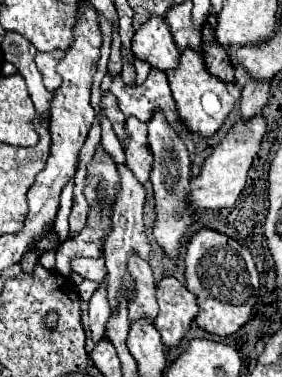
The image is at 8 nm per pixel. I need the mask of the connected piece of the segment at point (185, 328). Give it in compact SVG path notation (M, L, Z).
M164 277L156 287L156 299L160 313L154 327L162 335L162 343L168 349L174 349L190 331L190 325L198 313L196 297L178 279Z

